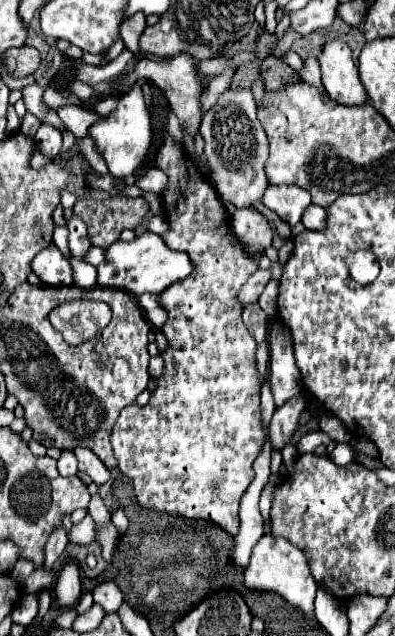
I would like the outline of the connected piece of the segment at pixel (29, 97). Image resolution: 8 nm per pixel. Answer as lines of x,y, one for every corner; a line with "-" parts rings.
30,84
30,86
26,86
26,88
22,90
22,94
24,94
24,102
26,102
26,110
28,110
28,112
36,114
36,116
42,118
42,120
52,120
62,134
66,132
66,128
64,128
64,124
60,122
58,114
46,114
46,106
42,104
42,88
40,88
40,86

